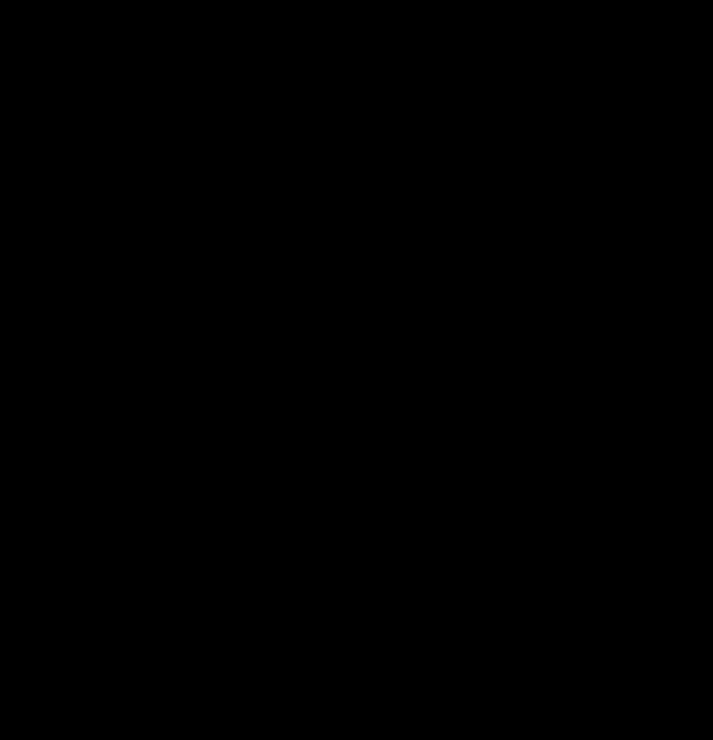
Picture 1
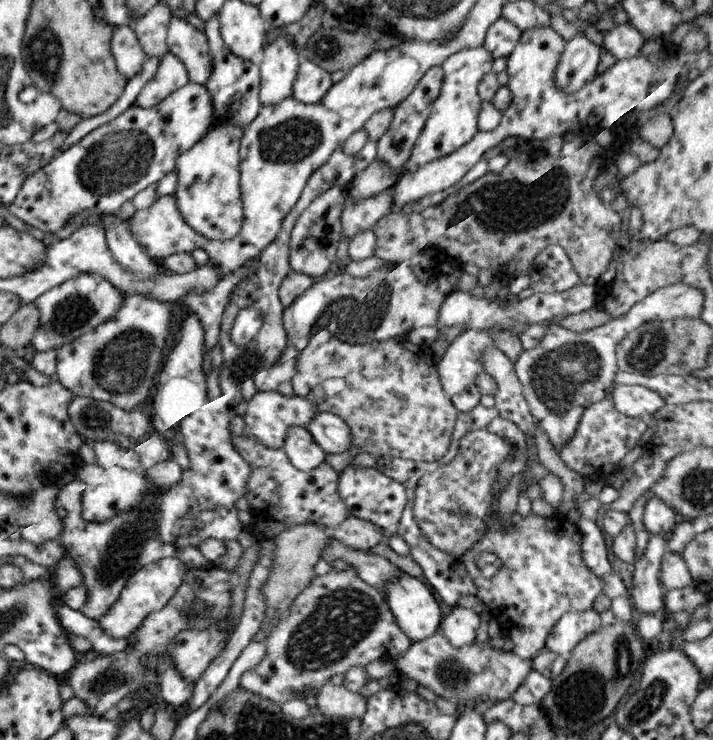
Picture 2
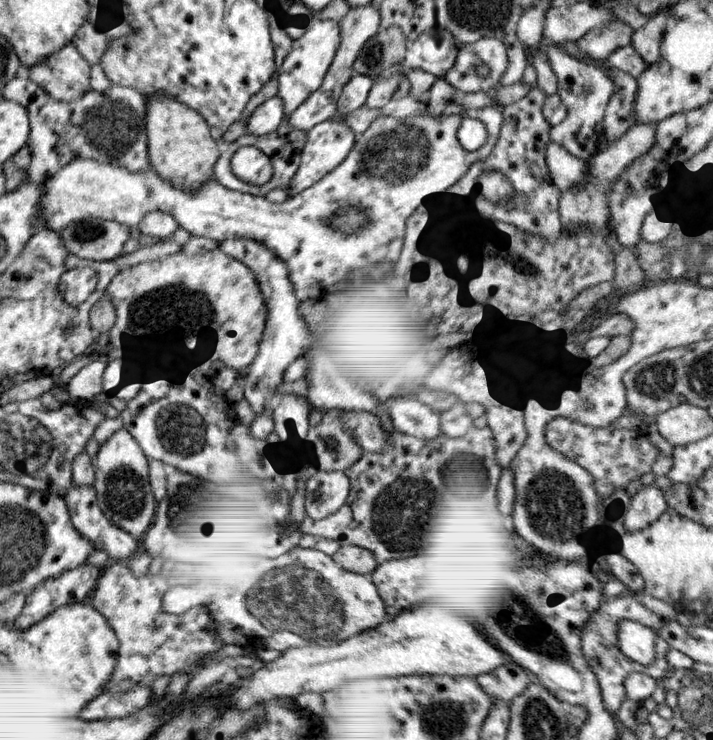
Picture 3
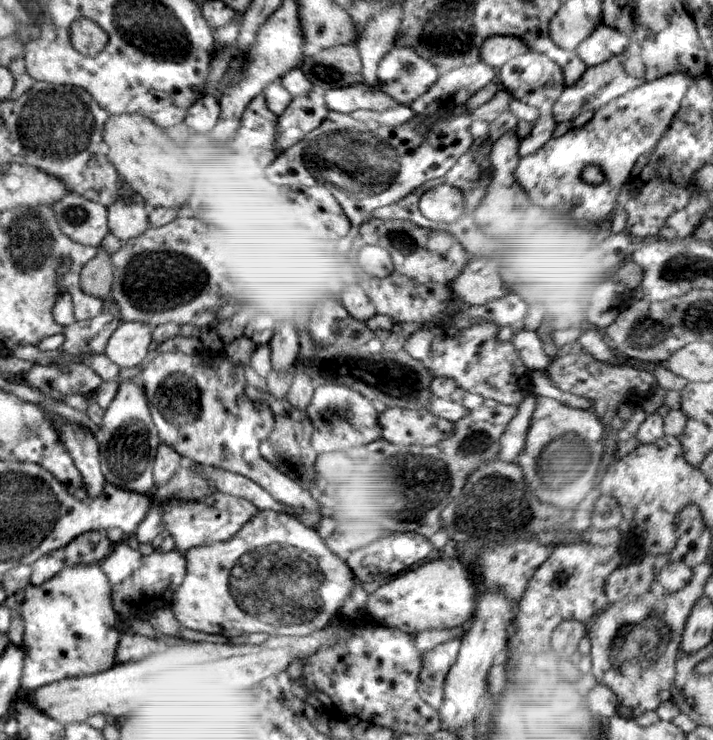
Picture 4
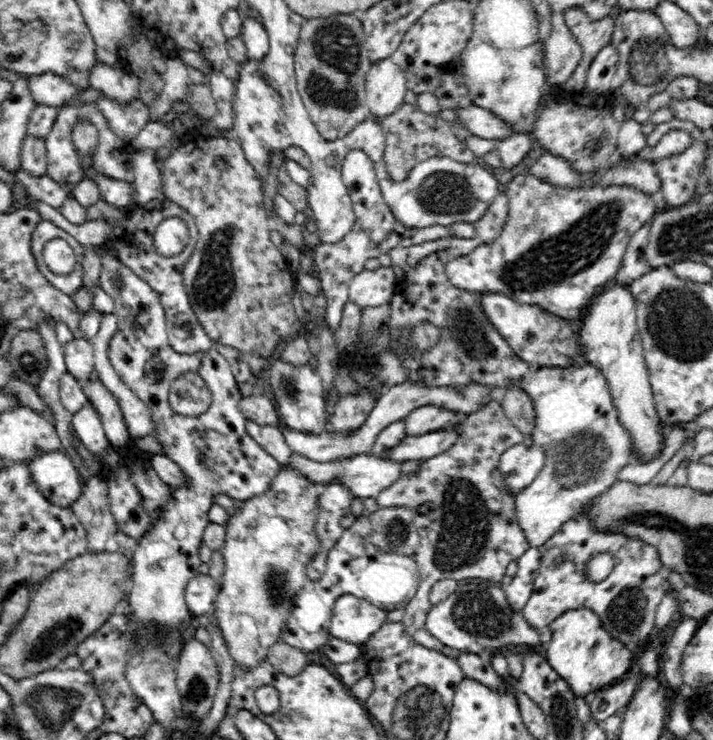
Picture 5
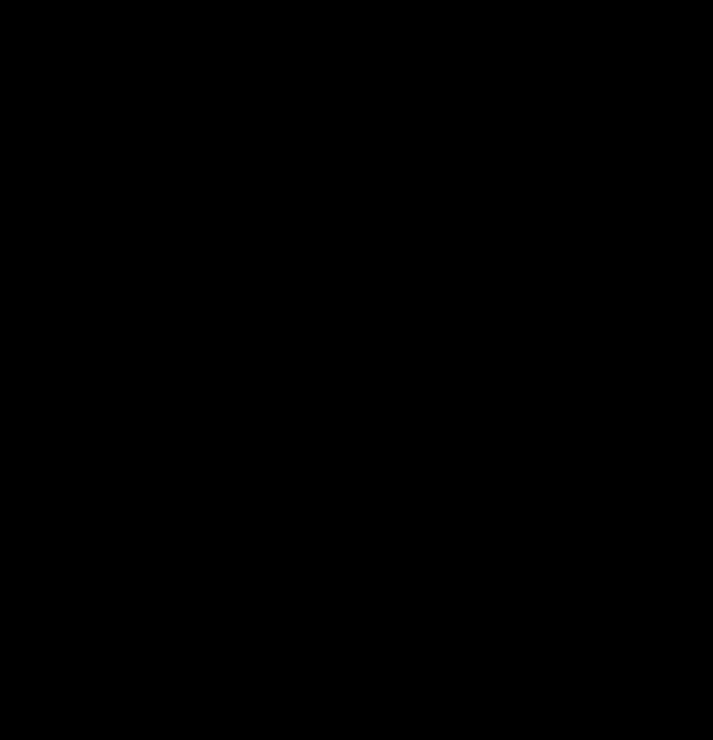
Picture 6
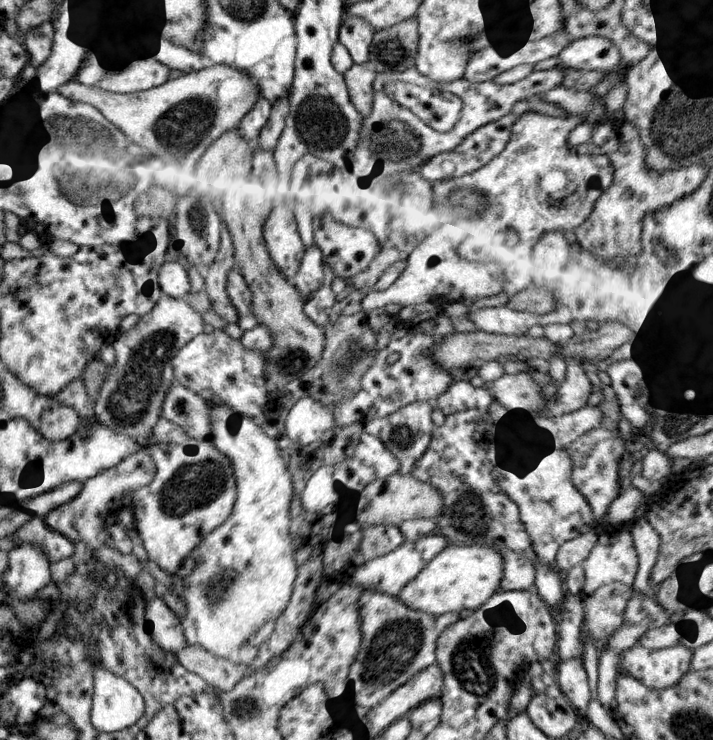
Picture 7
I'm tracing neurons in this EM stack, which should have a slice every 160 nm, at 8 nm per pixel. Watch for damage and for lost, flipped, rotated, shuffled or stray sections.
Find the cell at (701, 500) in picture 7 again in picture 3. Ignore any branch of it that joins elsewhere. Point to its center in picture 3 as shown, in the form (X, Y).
(690, 462)

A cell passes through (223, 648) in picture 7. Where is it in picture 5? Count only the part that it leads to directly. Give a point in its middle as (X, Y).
(578, 428)

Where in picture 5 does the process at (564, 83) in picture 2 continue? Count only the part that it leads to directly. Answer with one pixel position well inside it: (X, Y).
(52, 90)

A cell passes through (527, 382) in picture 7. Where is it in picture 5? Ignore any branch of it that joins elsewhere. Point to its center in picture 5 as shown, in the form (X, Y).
(377, 231)

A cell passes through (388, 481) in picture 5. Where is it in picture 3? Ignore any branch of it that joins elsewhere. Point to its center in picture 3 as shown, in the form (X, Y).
(284, 339)

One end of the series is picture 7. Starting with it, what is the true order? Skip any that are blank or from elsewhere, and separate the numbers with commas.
7, 4, 3, 5, 2

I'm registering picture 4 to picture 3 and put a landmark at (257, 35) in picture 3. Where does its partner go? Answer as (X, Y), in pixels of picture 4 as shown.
(192, 18)

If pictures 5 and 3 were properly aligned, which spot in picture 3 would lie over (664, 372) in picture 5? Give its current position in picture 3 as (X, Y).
(397, 690)

